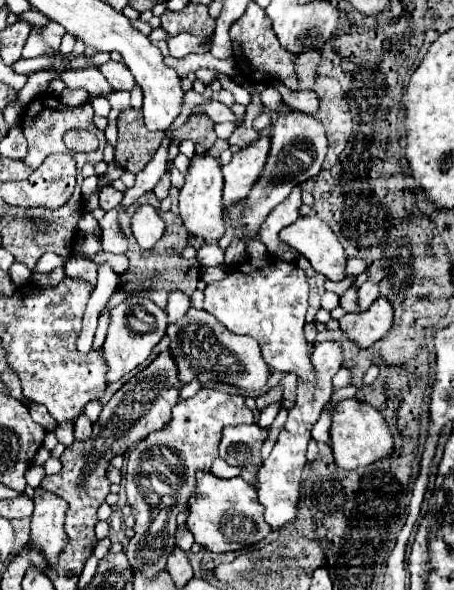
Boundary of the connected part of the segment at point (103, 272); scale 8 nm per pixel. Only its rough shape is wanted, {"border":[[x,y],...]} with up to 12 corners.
{"border":[[108,263],[98,267],[96,287],[84,313],[78,351],[92,349],[98,313],[120,285]]}

